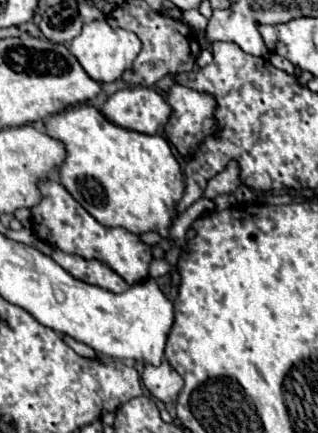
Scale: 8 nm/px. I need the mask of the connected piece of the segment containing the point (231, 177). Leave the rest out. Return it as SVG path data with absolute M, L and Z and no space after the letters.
M230 163L226 167L226 171L218 173L214 179L208 181L208 187L204 191L204 197L214 199L220 193L234 193L240 187L240 179L238 179L238 165Z

